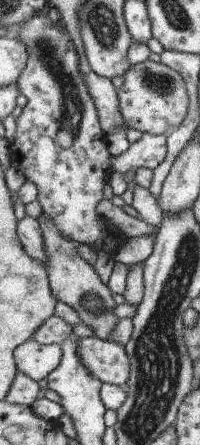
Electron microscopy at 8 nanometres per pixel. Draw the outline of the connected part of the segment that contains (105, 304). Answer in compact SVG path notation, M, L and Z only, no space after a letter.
M41 214L37 218L37 222L39 223L45 248L44 268L47 272L49 290L58 303L66 303L66 306L75 310L80 323L92 328L92 337L96 337L101 341L108 341L113 328L119 321L112 311L118 299L98 279L94 269L80 256L76 255L74 249L77 247L77 243L61 237L46 215Z

